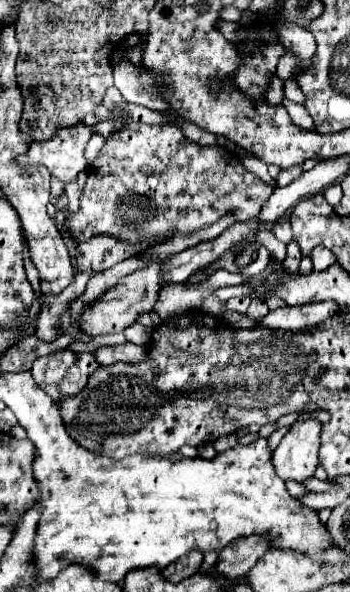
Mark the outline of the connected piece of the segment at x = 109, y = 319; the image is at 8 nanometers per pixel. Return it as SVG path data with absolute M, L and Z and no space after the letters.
M150 263L144 269L138 269L118 281L116 287L108 289L96 303L84 309L84 315L80 319L80 327L88 335L104 335L104 333L122 333L128 325L136 323L136 319L144 313L154 311L154 303L162 291L162 263Z

